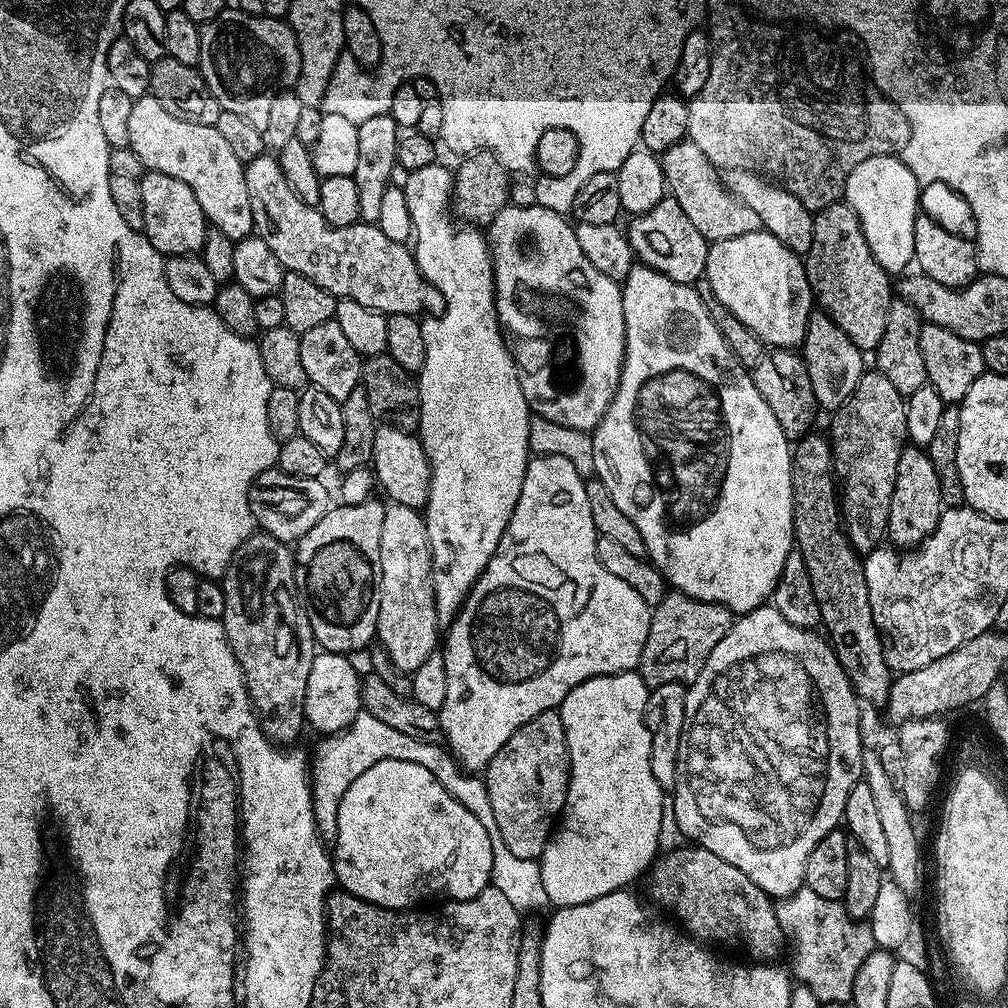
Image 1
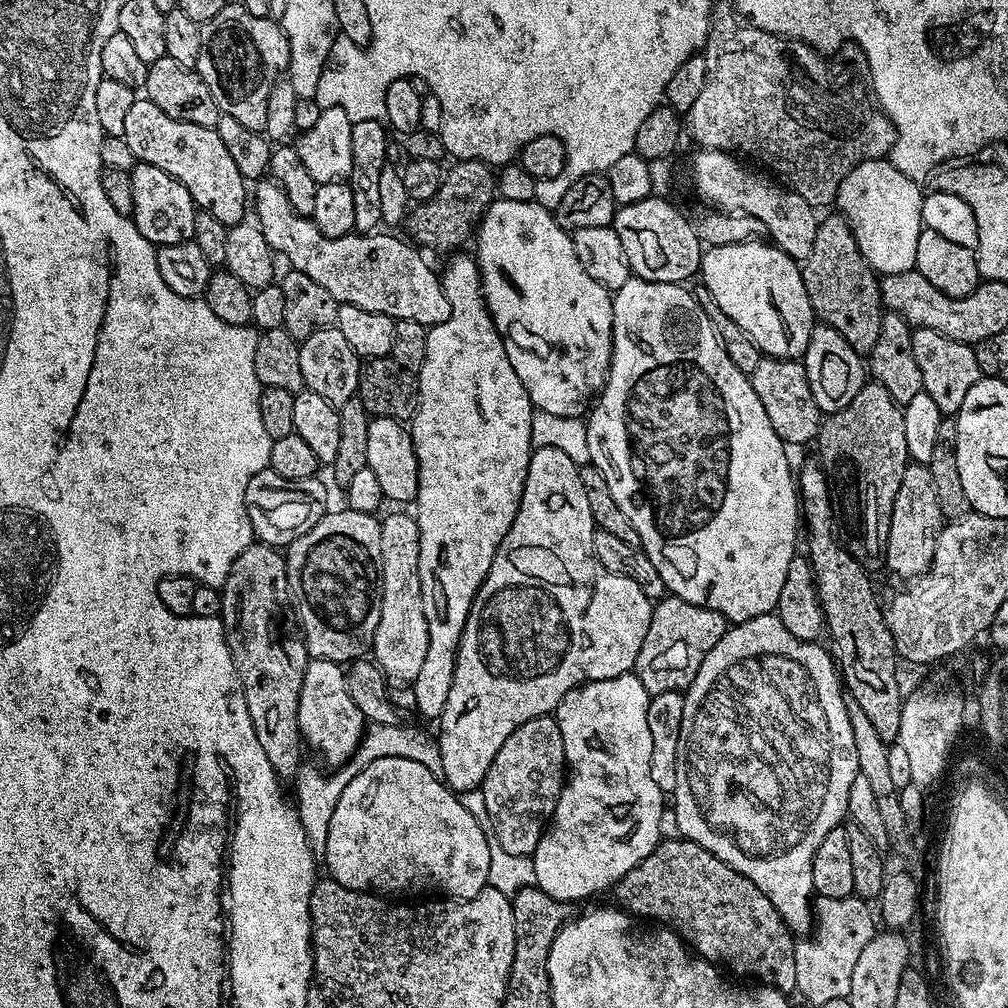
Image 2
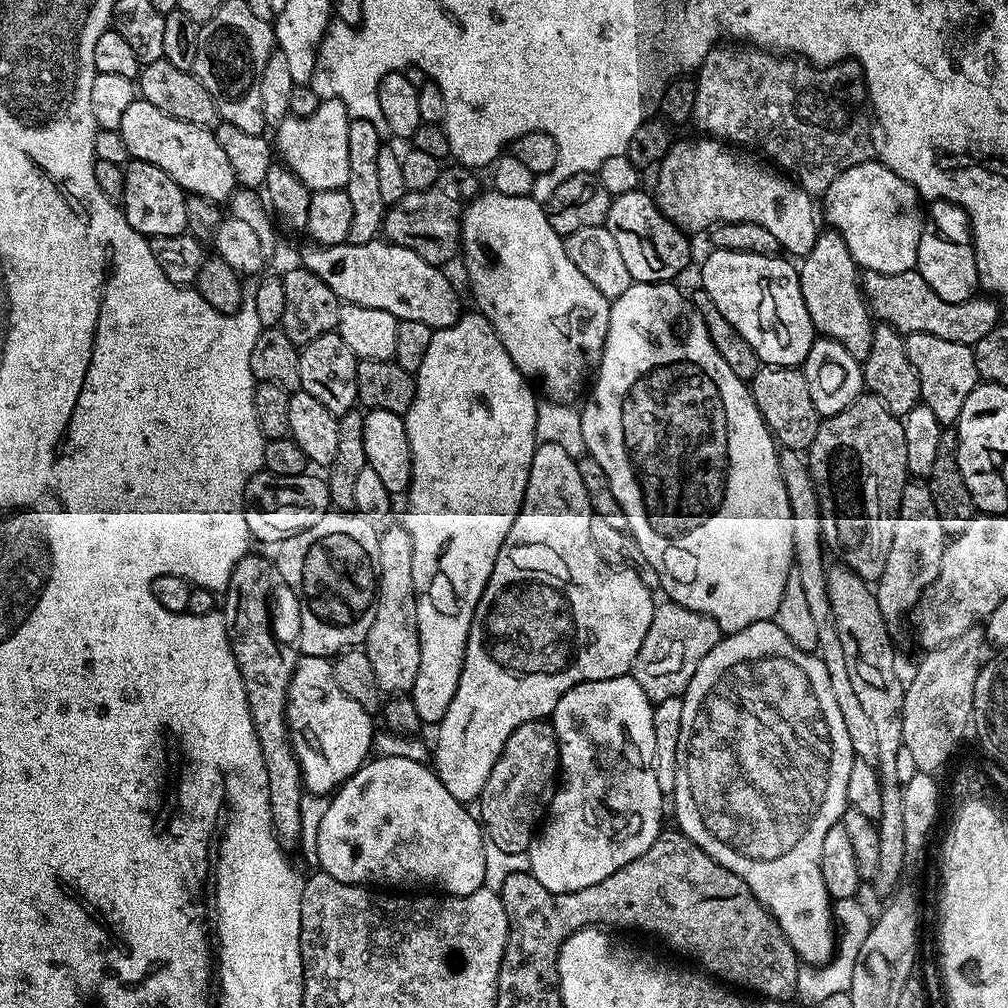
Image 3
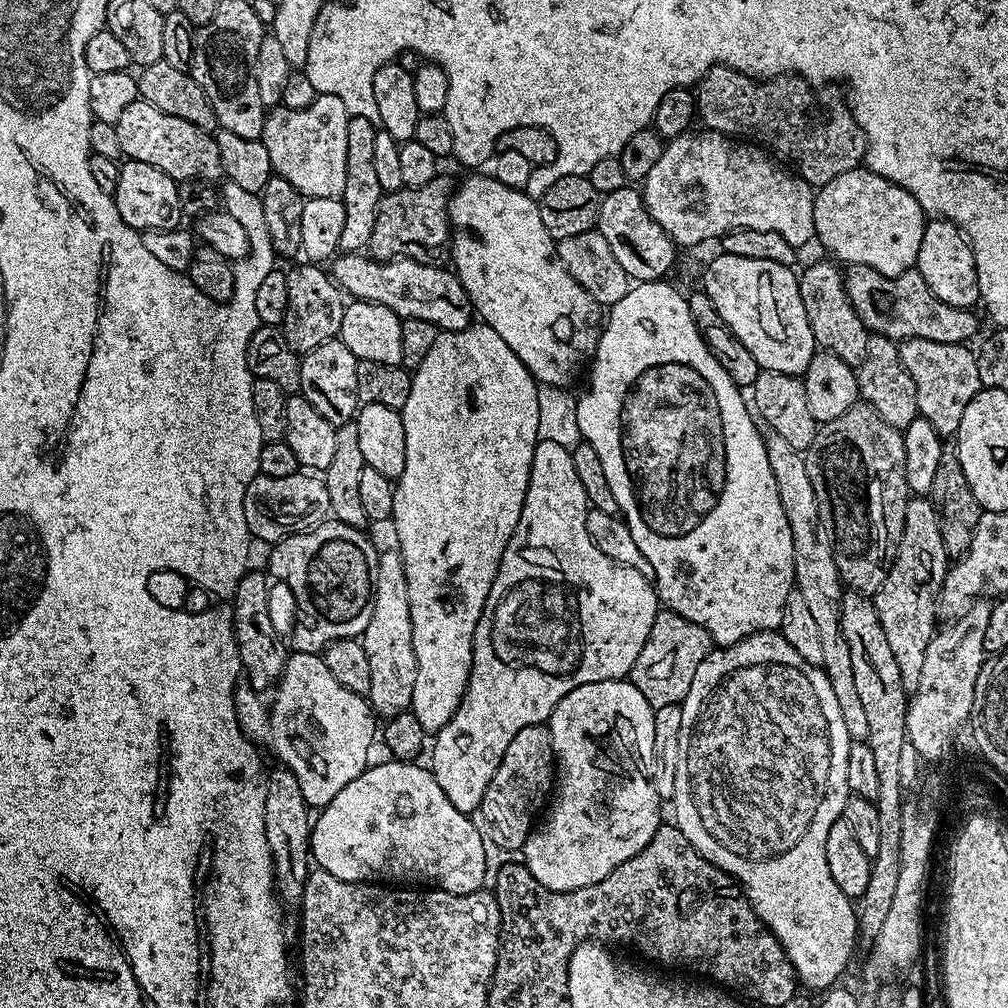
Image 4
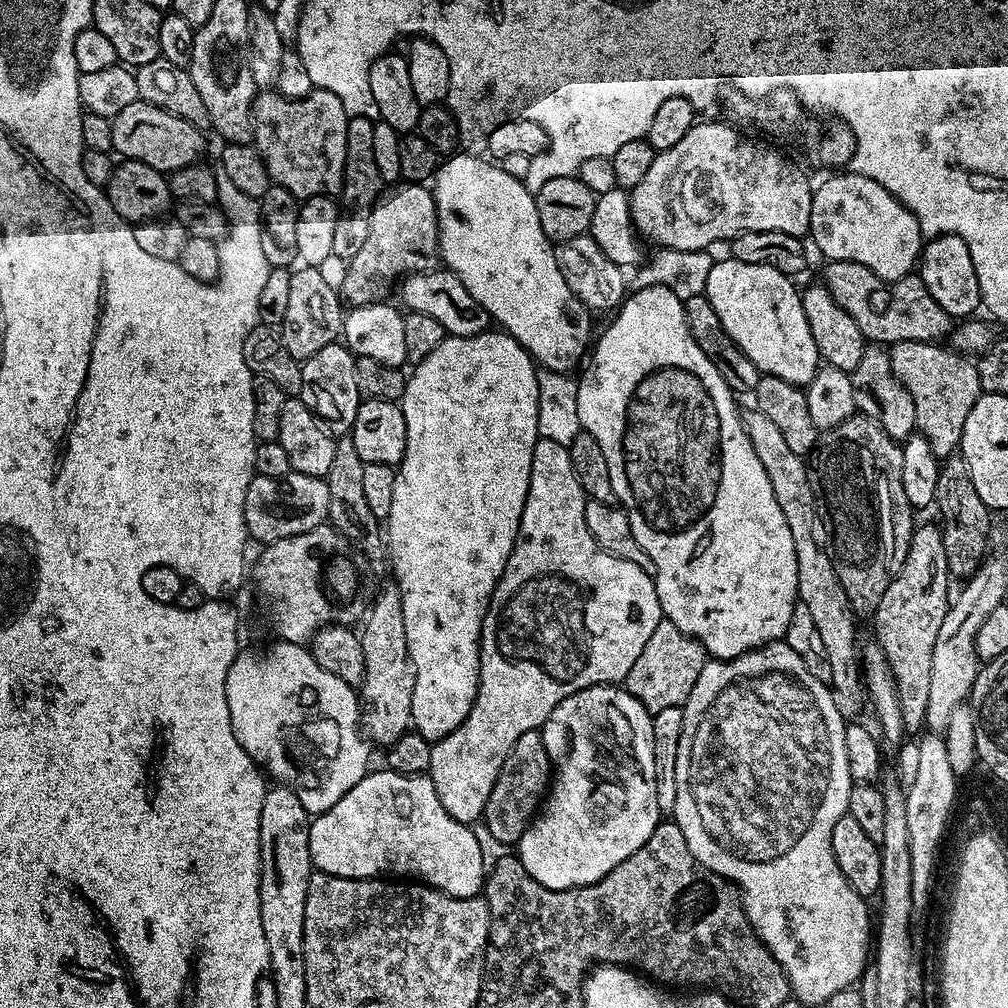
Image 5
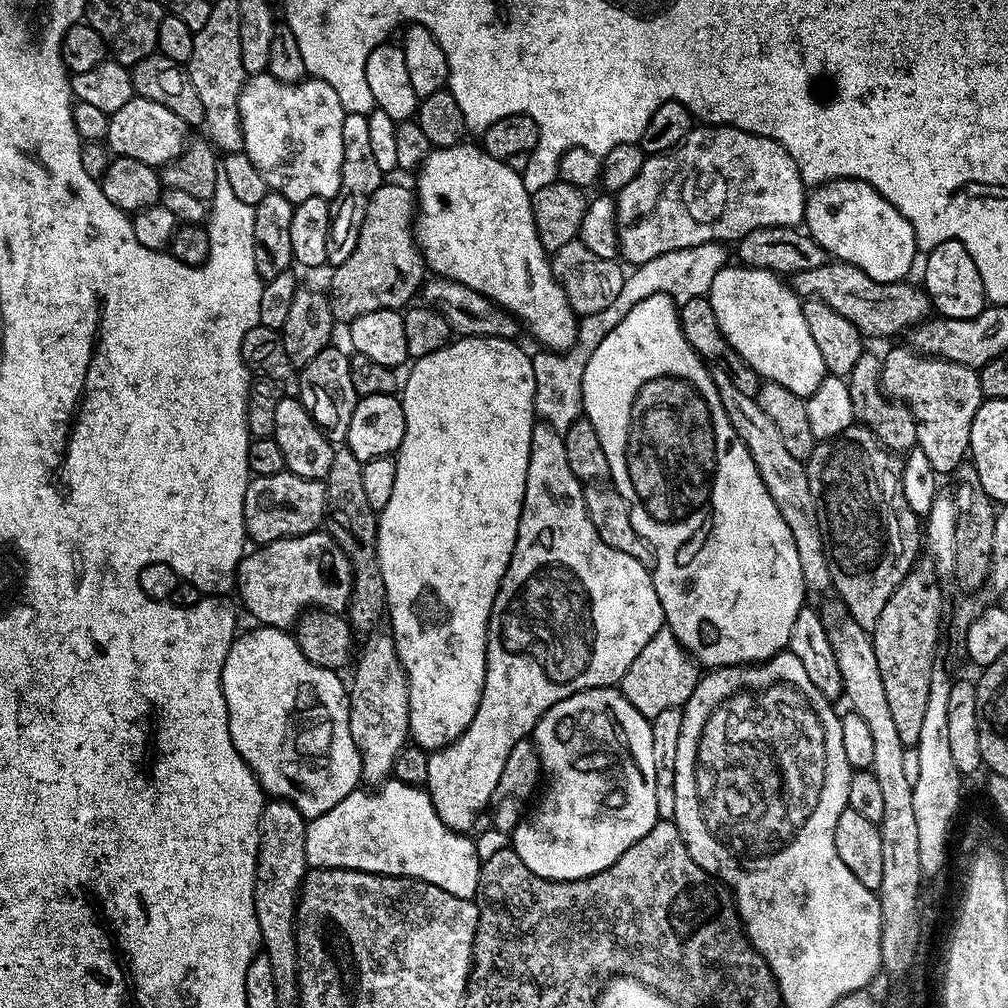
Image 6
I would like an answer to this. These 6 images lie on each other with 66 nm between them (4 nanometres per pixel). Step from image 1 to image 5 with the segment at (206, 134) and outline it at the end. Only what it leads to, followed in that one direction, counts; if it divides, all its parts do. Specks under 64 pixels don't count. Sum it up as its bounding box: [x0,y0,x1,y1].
[111,99,205,174]

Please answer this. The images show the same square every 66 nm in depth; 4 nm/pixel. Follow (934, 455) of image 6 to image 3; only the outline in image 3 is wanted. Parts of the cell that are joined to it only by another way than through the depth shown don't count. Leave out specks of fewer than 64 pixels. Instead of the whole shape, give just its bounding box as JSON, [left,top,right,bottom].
[904,332,981,426]

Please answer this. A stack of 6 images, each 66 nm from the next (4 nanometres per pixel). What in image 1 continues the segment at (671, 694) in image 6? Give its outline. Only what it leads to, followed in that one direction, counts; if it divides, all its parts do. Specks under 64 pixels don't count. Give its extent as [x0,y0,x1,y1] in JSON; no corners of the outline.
[639,591,734,689]

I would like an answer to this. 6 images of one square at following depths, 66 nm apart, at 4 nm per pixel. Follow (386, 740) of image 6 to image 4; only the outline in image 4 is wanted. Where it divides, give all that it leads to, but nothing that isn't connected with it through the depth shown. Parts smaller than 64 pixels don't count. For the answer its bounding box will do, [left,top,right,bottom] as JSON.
[362,551,416,718]

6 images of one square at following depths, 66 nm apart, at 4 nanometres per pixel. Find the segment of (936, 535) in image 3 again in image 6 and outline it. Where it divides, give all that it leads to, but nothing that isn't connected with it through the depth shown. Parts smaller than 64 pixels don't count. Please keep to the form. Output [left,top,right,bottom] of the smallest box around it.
[870,564,940,748]

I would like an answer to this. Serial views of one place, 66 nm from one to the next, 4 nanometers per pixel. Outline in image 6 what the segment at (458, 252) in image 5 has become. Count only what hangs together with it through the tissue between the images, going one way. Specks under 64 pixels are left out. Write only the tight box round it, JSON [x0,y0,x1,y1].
[414,143,578,352]

